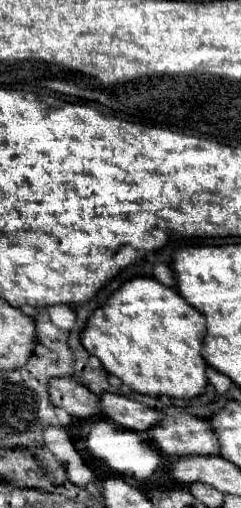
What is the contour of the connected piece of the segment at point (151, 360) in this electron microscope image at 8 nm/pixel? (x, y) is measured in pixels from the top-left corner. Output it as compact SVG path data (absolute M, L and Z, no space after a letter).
M135 276L125 280L87 320L79 334L85 350L99 358L103 368L117 376L125 386L139 394L159 394L171 398L193 398L205 390L205 360L201 356L201 338L205 334L205 318L193 310L175 288L163 286L155 278Z

